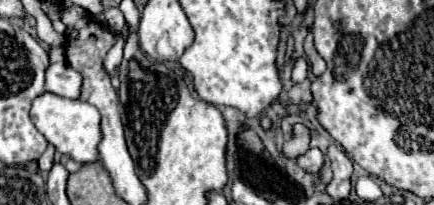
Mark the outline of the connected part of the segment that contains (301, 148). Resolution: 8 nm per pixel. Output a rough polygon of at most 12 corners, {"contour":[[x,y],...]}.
{"contour":[[293,126],[295,136],[283,144],[281,154],[291,160],[309,150],[309,130]]}

